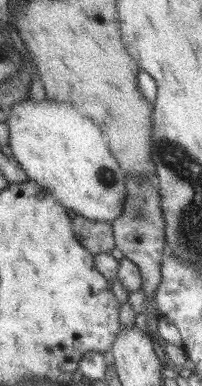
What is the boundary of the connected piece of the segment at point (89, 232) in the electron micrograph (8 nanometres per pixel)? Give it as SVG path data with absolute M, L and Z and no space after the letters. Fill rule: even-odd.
M76 215L71 219L73 237L93 256L109 253L114 247L111 221L96 221Z

